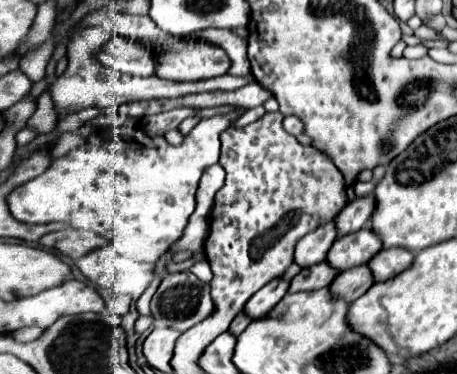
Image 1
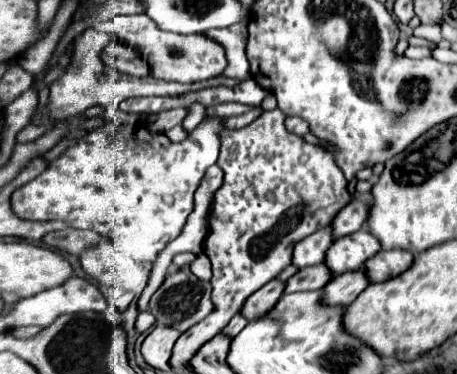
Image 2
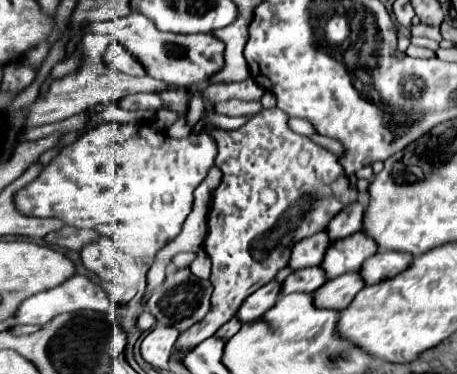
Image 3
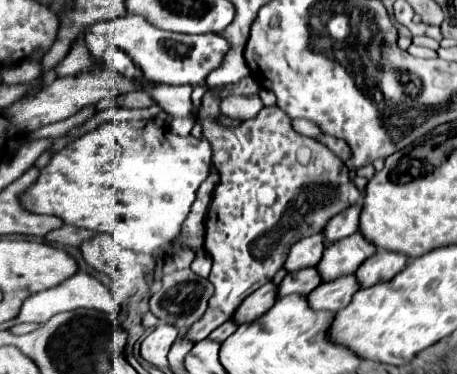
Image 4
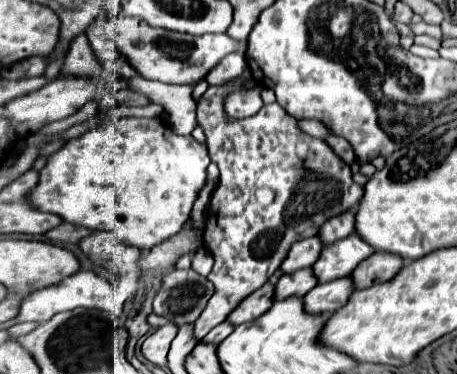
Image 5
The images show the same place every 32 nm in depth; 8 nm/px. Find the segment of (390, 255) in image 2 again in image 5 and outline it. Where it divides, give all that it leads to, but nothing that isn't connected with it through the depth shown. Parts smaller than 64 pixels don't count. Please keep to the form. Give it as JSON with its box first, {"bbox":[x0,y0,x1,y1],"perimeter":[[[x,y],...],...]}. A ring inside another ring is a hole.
{"bbox":[350,252,404,288],"perimeter":[[[374,252],[372,256],[364,258],[354,272],[350,274],[354,288],[370,288],[372,284],[380,284],[384,280],[390,280],[396,276],[396,272],[404,266],[404,260],[400,256],[388,256],[386,252]]]}

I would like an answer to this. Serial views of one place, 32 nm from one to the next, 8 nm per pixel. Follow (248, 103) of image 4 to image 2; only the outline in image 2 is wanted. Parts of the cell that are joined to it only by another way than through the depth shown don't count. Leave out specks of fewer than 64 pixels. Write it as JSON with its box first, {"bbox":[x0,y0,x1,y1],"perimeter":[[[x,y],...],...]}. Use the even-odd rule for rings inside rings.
{"bbox":[206,102,258,116],"perimeter":[[[224,102],[224,104],[216,104],[210,106],[206,110],[206,114],[214,114],[214,116],[240,116],[246,114],[250,110],[256,110],[258,106],[250,106],[250,104],[240,104],[240,102]]]}

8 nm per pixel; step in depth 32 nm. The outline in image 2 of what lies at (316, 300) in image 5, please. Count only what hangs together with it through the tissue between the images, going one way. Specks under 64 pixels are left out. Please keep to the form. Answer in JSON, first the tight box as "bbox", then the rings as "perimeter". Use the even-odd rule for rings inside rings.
{"bbox":[322,270,368,308],"perimeter":[[[354,270],[354,272],[344,272],[336,278],[332,278],[324,288],[322,288],[322,302],[328,306],[342,306],[346,308],[354,298],[368,286],[368,280],[364,276],[364,270]]]}

